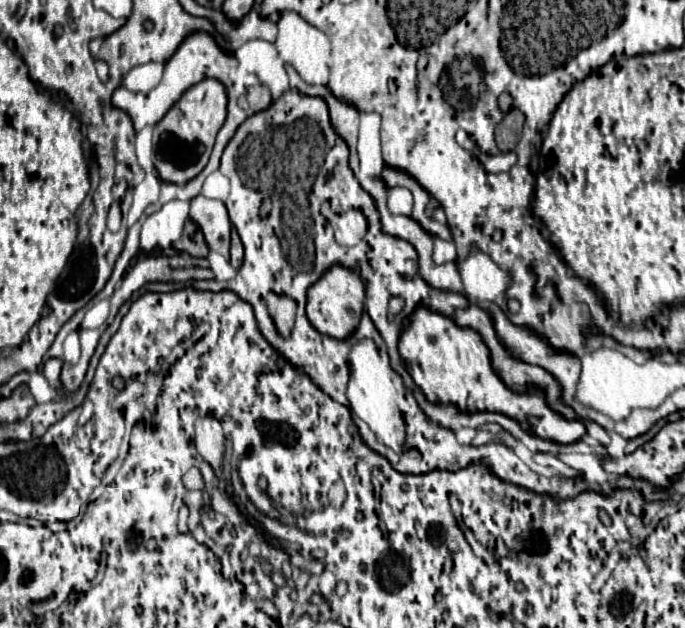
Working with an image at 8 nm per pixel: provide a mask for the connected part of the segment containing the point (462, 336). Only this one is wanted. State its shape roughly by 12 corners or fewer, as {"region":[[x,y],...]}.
{"region":[[418,304],[400,334],[408,374],[430,402],[502,412],[560,444],[586,434],[514,394],[480,334]]}

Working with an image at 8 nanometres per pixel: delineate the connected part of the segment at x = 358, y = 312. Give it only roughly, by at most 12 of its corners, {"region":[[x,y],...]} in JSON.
{"region":[[332,266],[308,290],[310,324],[348,338],[362,316],[364,282]]}

